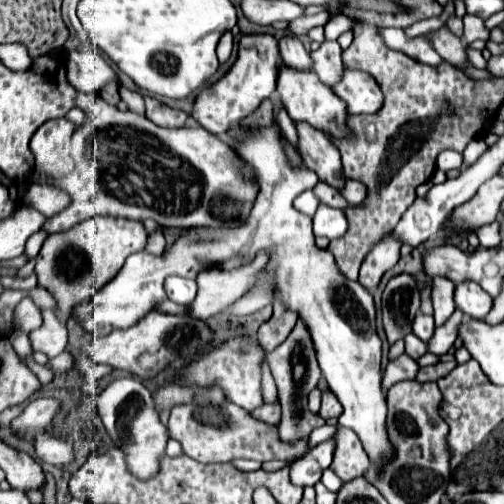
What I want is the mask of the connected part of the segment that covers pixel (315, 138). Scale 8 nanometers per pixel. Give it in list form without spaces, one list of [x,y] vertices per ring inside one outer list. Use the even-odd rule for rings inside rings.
[[[297,123],[297,131],[301,157],[305,157],[303,161],[307,169],[315,171],[319,175],[319,181],[341,191],[345,187],[347,177],[343,175],[339,149],[335,149],[335,145],[323,133],[319,133],[307,123]]]

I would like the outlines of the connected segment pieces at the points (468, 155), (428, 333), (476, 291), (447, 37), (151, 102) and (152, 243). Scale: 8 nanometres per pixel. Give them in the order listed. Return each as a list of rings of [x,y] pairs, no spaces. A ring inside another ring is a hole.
[[[477,137],[477,139],[473,139],[469,145],[467,145],[467,149],[463,151],[463,167],[475,163],[487,149],[488,145],[482,138]]]
[[[419,313],[413,321],[413,333],[421,339],[421,341],[429,341],[433,337],[435,325],[433,325],[433,317],[431,315],[423,315]]]
[[[471,281],[467,283],[459,283],[455,287],[455,305],[469,317],[473,319],[485,319],[487,313],[491,311],[493,299],[483,293],[483,289]]]
[[[441,27],[435,35],[431,35],[431,43],[433,43],[433,49],[447,61],[451,63],[453,67],[457,69],[463,69],[465,63],[469,61],[467,59],[467,47],[463,45],[463,41],[453,35],[447,27]]]
[[[145,97],[145,117],[167,129],[179,129],[187,123],[187,115],[183,111],[171,109],[159,103],[155,97]]]
[[[161,231],[149,235],[149,241],[147,241],[147,249],[145,251],[151,253],[151,255],[163,255],[165,253],[165,237],[163,237]]]

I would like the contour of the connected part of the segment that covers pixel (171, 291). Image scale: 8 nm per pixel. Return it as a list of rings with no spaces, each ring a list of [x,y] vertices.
[[[167,277],[165,281],[165,293],[171,301],[179,305],[189,305],[197,295],[197,283],[193,279],[183,277]]]

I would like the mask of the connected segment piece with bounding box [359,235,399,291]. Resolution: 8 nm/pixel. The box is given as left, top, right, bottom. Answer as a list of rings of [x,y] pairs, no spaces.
[[[385,235],[383,241],[379,245],[375,245],[371,249],[371,253],[365,257],[361,271],[359,271],[359,283],[367,291],[377,289],[385,271],[391,269],[397,261],[399,261],[399,243],[393,241],[389,235]]]

